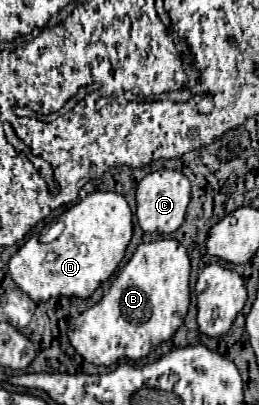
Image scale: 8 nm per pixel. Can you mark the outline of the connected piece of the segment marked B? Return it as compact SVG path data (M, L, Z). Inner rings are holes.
M160 238L154 242L138 244L134 256L112 280L110 290L100 298L100 302L96 302L92 308L84 310L82 314L70 320L70 328L68 328L70 344L86 362L96 366L110 366L112 362L118 362L120 358L126 356L126 348L130 344L134 344L134 360L144 358L154 346L170 340L172 334L184 322L184 316L190 304L188 280L190 280L190 258L186 254L186 248L178 240Z

